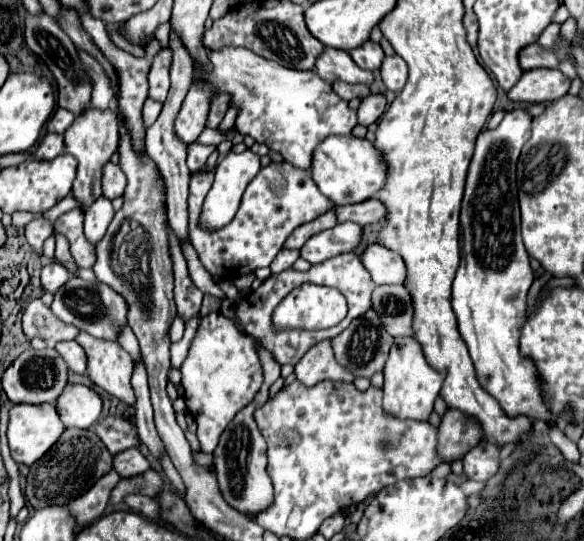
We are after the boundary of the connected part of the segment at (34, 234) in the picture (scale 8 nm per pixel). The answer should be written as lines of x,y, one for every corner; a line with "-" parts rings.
42,217
30,221
30,223
26,225
26,231
24,231
24,237
26,237
28,245
30,245
32,251
38,253
38,255
42,255
42,241
44,241
46,237
50,237
50,235
52,235
52,225
50,225
46,219
42,219

